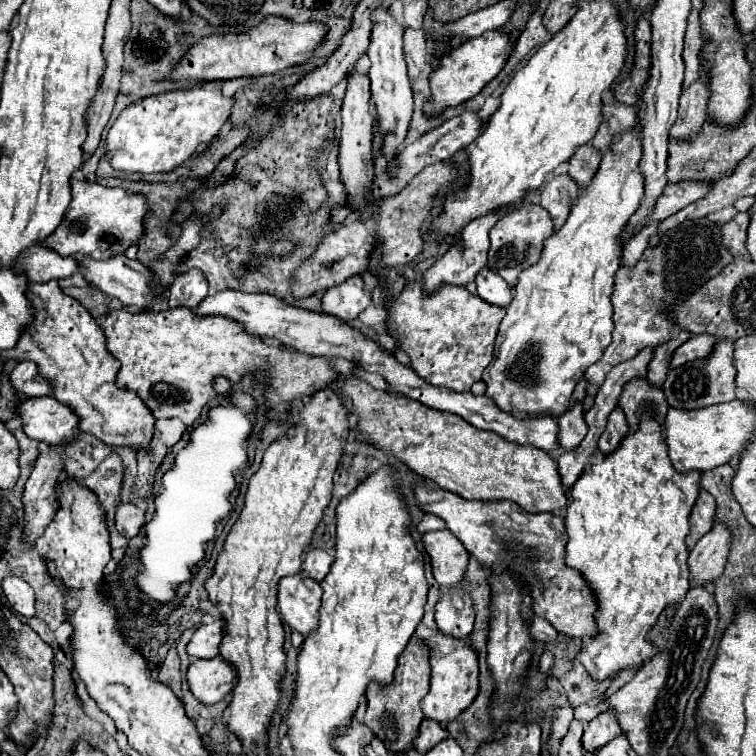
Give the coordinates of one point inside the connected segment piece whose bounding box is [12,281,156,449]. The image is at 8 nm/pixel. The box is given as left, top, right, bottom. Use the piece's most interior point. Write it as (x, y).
(67, 345)

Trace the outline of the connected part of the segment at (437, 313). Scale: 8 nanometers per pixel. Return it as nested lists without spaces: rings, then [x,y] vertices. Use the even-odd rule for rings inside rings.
[[[408,281],[398,297],[386,301],[384,309],[388,311],[388,333],[396,341],[396,349],[404,351],[410,357],[410,367],[416,371],[416,375],[420,375],[430,385],[448,387],[452,391],[470,391],[472,383],[482,379],[482,371],[494,357],[494,339],[498,325],[506,315],[506,309],[482,301],[478,295],[468,293],[466,287],[440,285],[440,289],[428,293],[418,281]]]

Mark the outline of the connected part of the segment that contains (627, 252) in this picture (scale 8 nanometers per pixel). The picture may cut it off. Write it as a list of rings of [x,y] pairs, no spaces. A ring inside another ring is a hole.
[[[660,223],[642,229],[642,231],[634,237],[634,241],[626,243],[626,247],[624,247],[624,257],[622,257],[622,265],[624,265],[624,267],[634,265],[634,263],[638,261],[638,257],[642,257],[644,249],[646,249],[646,239],[654,233],[654,229],[658,229],[658,225],[660,225]]]

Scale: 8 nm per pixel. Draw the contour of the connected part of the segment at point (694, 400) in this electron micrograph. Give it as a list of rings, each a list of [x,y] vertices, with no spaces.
[[[720,341],[714,349],[714,353],[702,361],[694,361],[694,363],[686,363],[682,367],[670,369],[668,377],[662,385],[666,401],[670,407],[678,407],[678,409],[700,409],[700,407],[708,407],[708,405],[718,405],[724,401],[734,401],[734,361],[732,361],[732,353],[734,353],[734,343],[732,341]]]

